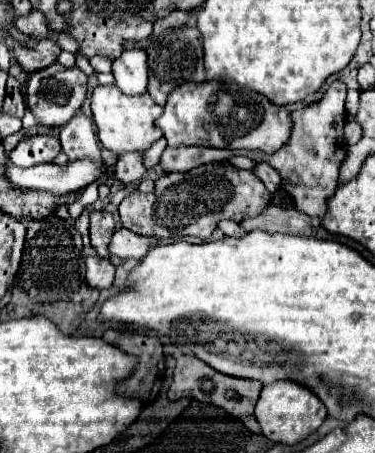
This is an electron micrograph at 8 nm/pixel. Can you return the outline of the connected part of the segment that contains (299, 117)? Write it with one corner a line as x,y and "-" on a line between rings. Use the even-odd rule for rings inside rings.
334,80
324,96
318,102
312,102
304,108
298,108
292,114
294,130
286,146
282,146
274,154
264,154
256,150
240,150
240,154
248,156
254,162
268,162
278,170
282,178
282,188
292,196
296,210
308,216
324,216
326,202
334,194
338,186
340,164
346,158
346,142
344,142
344,122
346,122
346,84

